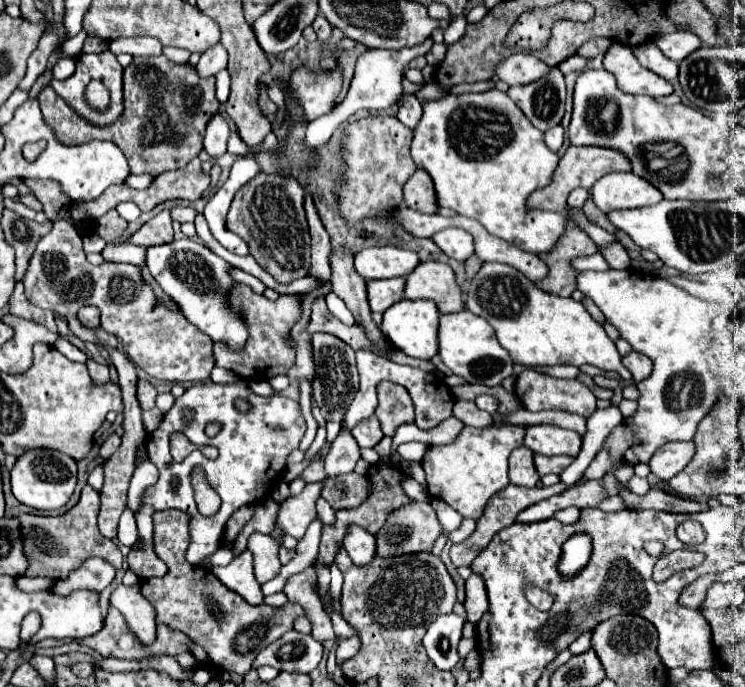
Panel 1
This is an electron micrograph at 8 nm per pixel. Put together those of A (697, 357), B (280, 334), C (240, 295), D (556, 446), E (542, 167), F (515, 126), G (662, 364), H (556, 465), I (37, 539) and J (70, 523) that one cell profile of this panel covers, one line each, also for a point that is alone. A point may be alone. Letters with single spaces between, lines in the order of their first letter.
A G
B C
D
E F
H
I J

